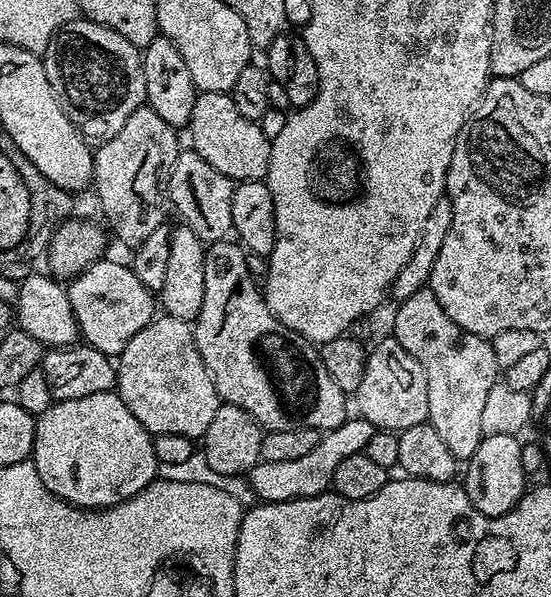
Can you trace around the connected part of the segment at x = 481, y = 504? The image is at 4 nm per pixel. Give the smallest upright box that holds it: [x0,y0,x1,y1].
[463,435,527,518]

